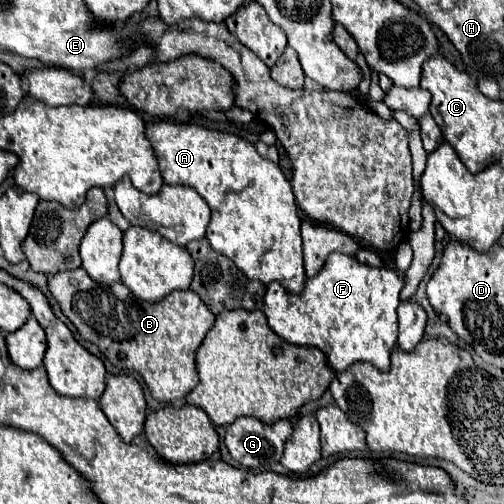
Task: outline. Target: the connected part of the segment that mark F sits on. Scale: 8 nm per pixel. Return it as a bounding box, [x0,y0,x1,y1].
[262,252,404,372]

